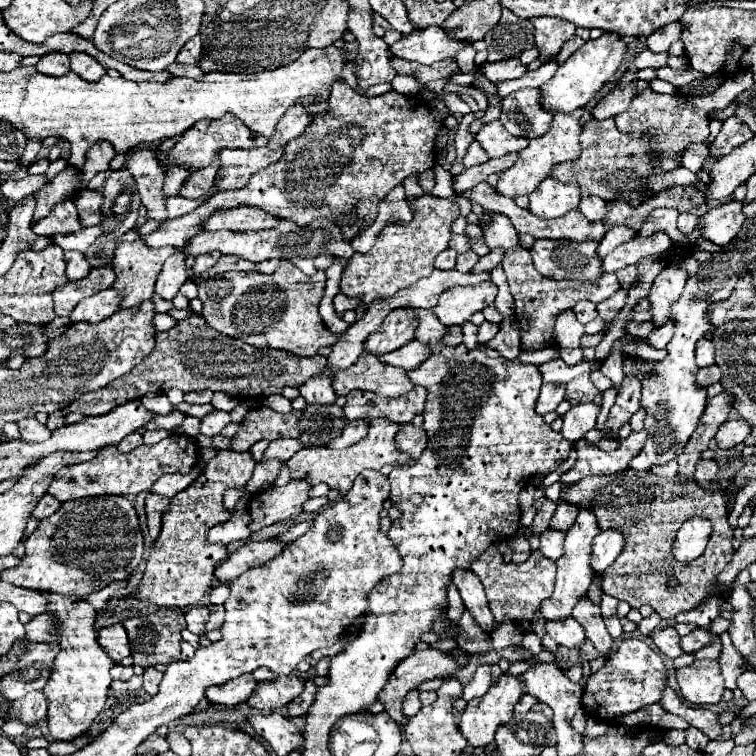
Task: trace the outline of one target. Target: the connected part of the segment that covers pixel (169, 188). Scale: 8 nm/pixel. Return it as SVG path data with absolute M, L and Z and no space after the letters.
M170 166L166 172L166 182L164 182L166 196L176 196L180 192L186 176L190 176L190 174L192 174L192 170L188 170L188 168L172 168Z

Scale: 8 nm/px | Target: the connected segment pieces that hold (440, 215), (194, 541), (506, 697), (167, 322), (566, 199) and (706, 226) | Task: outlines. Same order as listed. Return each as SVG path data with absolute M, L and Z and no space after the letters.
M420 196L412 202L416 206L414 220L402 226L386 226L376 238L374 254L354 254L340 280L340 290L350 298L362 298L362 304L372 304L378 298L394 296L434 270L434 258L448 248L452 236L450 222L460 214L458 204L448 198Z
M220 450L216 458L206 462L206 468L198 476L198 480L186 490L178 492L170 498L170 504L162 514L162 530L154 542L154 550L146 562L146 572L142 584L130 598L148 600L156 606L168 608L186 608L198 604L212 586L214 570L220 562L230 554L226 544L210 544L206 534L212 526L226 522L232 512L224 508L224 492L228 488L244 488L254 472L254 458L250 452L232 452Z
M500 676L498 684L492 684L490 690L468 702L462 712L460 732L472 748L484 748L494 742L498 726L504 726L514 716L514 704L520 700L522 688L518 678Z
M156 314L154 316L154 326L158 328L158 330L170 330L170 328L174 328L178 322L170 316L170 314Z
M546 178L540 188L530 194L530 212L542 216L542 220L554 220L564 216L566 212L578 208L580 204L580 188L574 182L560 182L554 178Z
M726 202L722 206L716 206L708 210L702 218L702 238L714 242L716 246L726 246L740 230L744 222L742 202Z

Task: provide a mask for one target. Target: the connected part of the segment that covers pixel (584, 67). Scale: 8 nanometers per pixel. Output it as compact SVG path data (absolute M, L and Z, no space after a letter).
M604 32L598 40L588 40L580 50L576 50L562 66L558 66L558 72L554 78L550 78L540 88L540 104L548 112L564 112L570 114L578 108L584 108L588 100L616 74L622 58L626 52L626 44L612 32Z

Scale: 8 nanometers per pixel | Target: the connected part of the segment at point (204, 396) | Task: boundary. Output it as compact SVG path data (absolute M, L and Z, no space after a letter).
M210 390L190 392L190 394L186 394L186 396L184 396L184 400L186 400L186 402L190 402L190 404L208 404L208 402L210 402L210 398L212 398L212 394L214 394L214 392L210 392Z

